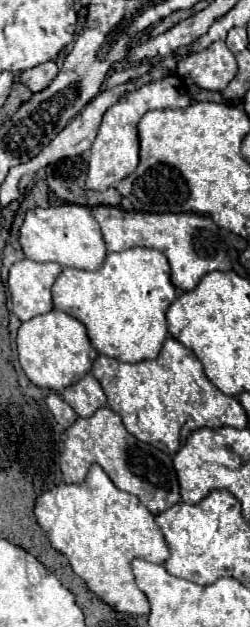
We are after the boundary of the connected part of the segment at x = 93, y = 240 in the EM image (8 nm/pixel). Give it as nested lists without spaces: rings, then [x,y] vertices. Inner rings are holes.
[[[61,204],[29,210],[19,230],[19,244],[29,260],[57,262],[63,268],[79,270],[97,270],[107,254],[99,224],[91,216],[91,208],[79,204]]]

